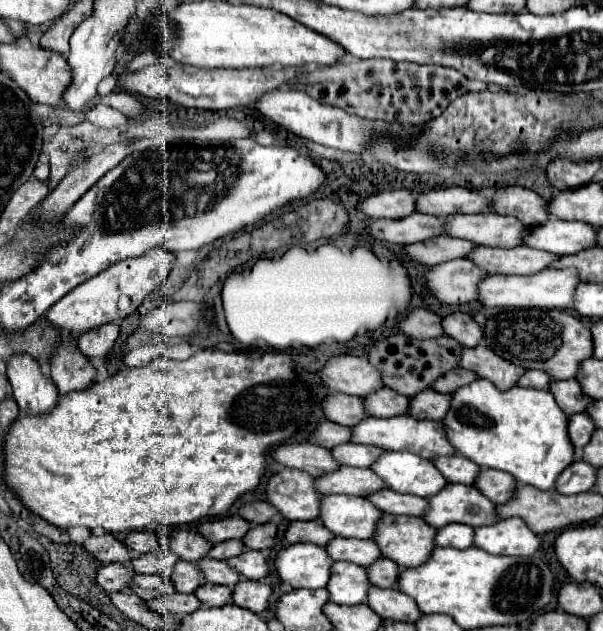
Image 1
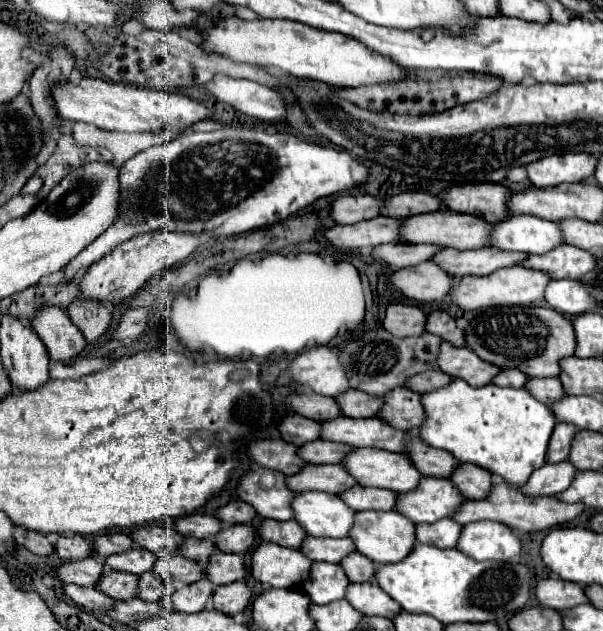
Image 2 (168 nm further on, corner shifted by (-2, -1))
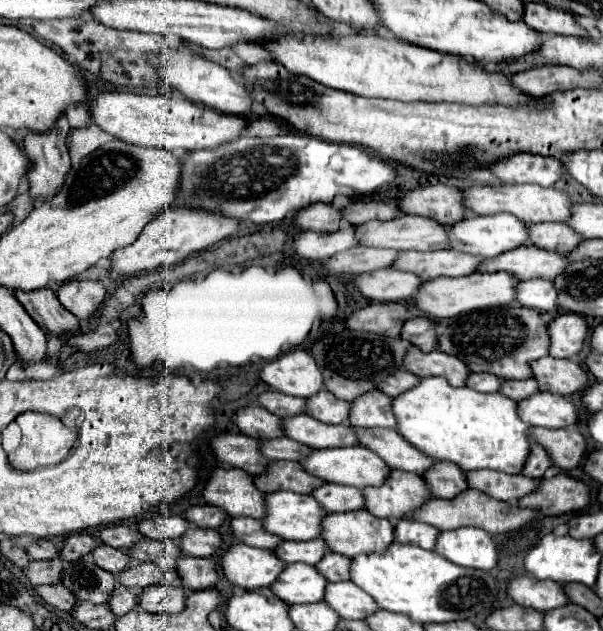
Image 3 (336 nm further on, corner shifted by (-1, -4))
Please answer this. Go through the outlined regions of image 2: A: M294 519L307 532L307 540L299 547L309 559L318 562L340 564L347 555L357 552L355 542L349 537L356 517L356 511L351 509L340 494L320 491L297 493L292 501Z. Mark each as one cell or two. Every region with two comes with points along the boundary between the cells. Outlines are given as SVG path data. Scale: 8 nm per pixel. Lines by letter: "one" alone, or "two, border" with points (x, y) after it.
A: two, border (308, 536), (328, 537), (348, 537)

